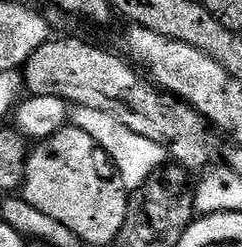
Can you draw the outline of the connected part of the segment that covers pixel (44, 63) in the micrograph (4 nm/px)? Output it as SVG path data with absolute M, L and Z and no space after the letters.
M54 36L36 48L26 65L21 67L22 84L25 93L30 96L60 97L71 107L83 106L96 108L96 112L108 112L116 116L124 128L132 128L136 136L144 136L163 146L167 155L188 172L205 171L214 162L215 135L210 123L187 102L175 101L141 73L138 75L129 66L131 63L123 58L117 58L112 51L101 50L82 38Z

